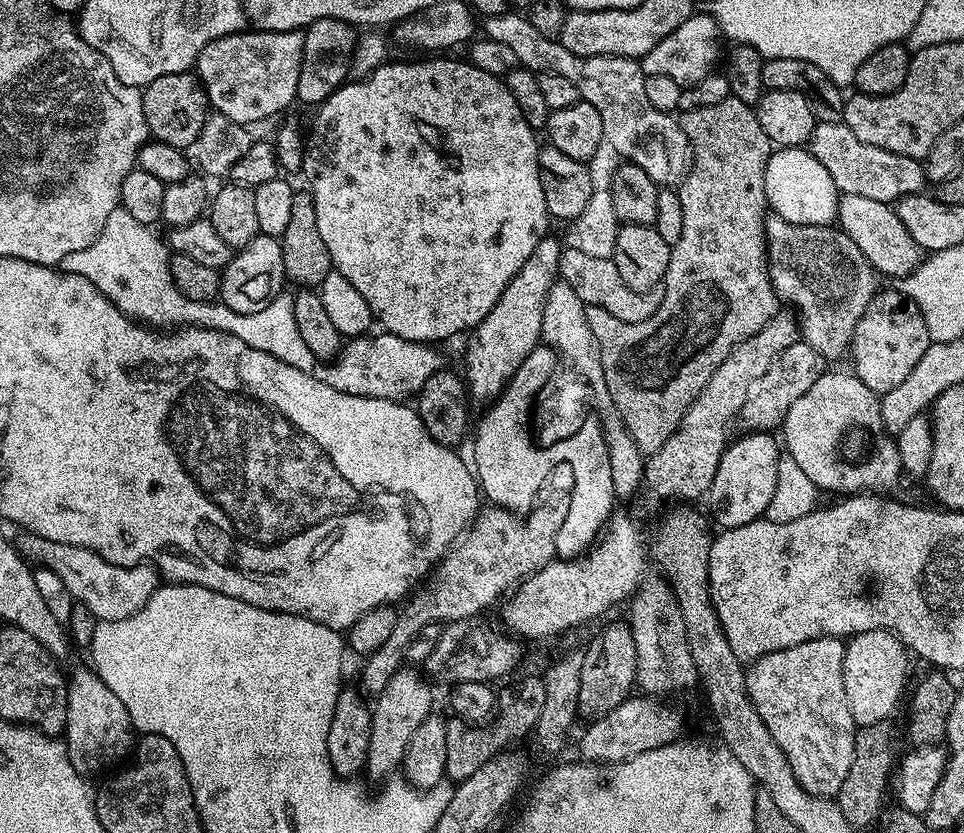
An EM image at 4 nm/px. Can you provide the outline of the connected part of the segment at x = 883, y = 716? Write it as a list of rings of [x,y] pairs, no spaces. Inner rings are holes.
[[[879,628],[851,637],[844,646],[844,689],[850,714],[860,728],[879,724],[889,719],[900,695],[905,695],[910,653],[895,632]]]

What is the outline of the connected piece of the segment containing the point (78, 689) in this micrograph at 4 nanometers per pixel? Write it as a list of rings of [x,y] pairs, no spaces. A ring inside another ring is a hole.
[[[91,667],[76,668],[66,680],[68,701],[66,702],[66,722],[63,739],[68,746],[68,757],[85,778],[92,778],[95,772],[108,768],[111,764],[119,765],[124,755],[127,757],[134,748],[134,729],[132,719],[118,694],[102,682],[102,678]]]

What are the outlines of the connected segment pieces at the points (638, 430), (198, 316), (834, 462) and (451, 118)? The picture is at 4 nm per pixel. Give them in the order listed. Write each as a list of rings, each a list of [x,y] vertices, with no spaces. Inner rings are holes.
[[[731,95],[714,106],[702,106],[689,112],[680,112],[678,119],[680,128],[688,139],[688,146],[692,149],[692,167],[678,188],[682,204],[682,234],[676,244],[672,245],[670,266],[664,275],[666,281],[664,301],[658,306],[658,310],[654,310],[654,314],[650,314],[650,318],[646,318],[646,322],[622,322],[614,318],[610,310],[602,310],[602,306],[586,307],[586,322],[598,342],[602,374],[606,378],[612,407],[618,410],[624,428],[632,435],[638,450],[643,452],[645,457],[654,455],[658,450],[662,450],[662,446],[666,446],[674,430],[678,430],[686,410],[690,410],[690,406],[696,401],[706,382],[710,382],[710,374],[714,374],[714,370],[722,366],[722,362],[731,354],[732,349],[749,340],[754,334],[758,334],[762,326],[766,326],[766,322],[770,322],[778,311],[778,297],[772,285],[772,279],[768,277],[768,241],[764,235],[764,222],[770,208],[766,196],[766,168],[774,151],[774,145],[770,138],[766,138],[766,130],[762,130],[761,124],[758,123],[755,107]]]
[[[115,208],[110,218],[106,218],[106,226],[102,226],[98,238],[94,238],[86,250],[66,254],[63,271],[86,278],[111,304],[118,306],[120,312],[153,330],[175,330],[181,326],[215,328],[217,332],[229,332],[246,342],[246,346],[268,352],[303,372],[311,373],[315,369],[313,367],[317,367],[314,354],[310,354],[306,342],[302,342],[302,334],[298,334],[291,295],[276,296],[274,302],[270,302],[266,310],[258,310],[258,314],[238,314],[216,302],[194,302],[181,294],[178,286],[174,286],[168,265],[169,245],[152,232],[151,227],[138,222],[124,208]]]
[[[825,370],[818,382],[814,382],[814,386],[810,386],[810,390],[806,390],[806,394],[802,394],[802,398],[794,402],[794,406],[790,406],[782,425],[782,448],[787,456],[798,462],[798,467],[810,478],[810,482],[814,482],[817,490],[824,491],[825,488],[828,492],[840,492],[838,494],[887,492],[902,476],[903,468],[896,441],[884,434],[880,399],[877,393],[870,390],[870,386],[866,386],[851,371]],[[862,426],[881,437],[875,442],[865,462],[847,468],[840,461],[840,439],[847,432]]]
[[[416,58],[416,59],[420,59],[420,60],[416,60],[416,61],[414,61],[414,62],[413,62],[413,64],[392,64],[392,63],[393,63],[393,62],[385,62],[385,63],[383,63],[383,64],[381,64],[381,65],[380,65],[380,67],[379,67],[379,68],[376,68],[376,69],[375,69],[375,70],[373,70],[373,72],[371,72],[371,74],[370,74],[370,75],[369,75],[369,76],[366,76],[366,77],[363,77],[363,78],[356,78],[356,79],[353,79],[353,80],[352,80],[352,81],[351,81],[351,82],[345,82],[345,84],[343,84],[343,85],[342,85],[342,87],[341,87],[341,88],[339,88],[339,89],[338,89],[338,90],[334,90],[334,94],[330,94],[330,98],[326,98],[326,99],[325,99],[325,100],[324,100],[324,102],[323,102],[323,104],[321,104],[321,105],[319,105],[319,107],[317,107],[317,108],[316,108],[316,109],[315,109],[315,112],[316,112],[316,121],[314,121],[314,122],[313,122],[313,124],[312,124],[312,137],[311,137],[311,136],[310,136],[310,135],[309,135],[309,136],[308,136],[308,137],[307,137],[307,140],[306,140],[306,151],[305,151],[305,153],[304,153],[304,166],[303,166],[303,171],[304,171],[304,172],[305,172],[305,173],[307,173],[307,172],[308,172],[308,176],[309,176],[309,178],[310,178],[310,179],[312,179],[312,185],[310,185],[310,191],[311,191],[311,193],[312,193],[312,197],[313,197],[313,198],[314,198],[314,210],[315,210],[315,211],[316,211],[316,213],[317,213],[317,214],[318,214],[318,230],[319,230],[319,231],[320,231],[320,232],[321,232],[321,233],[322,233],[322,242],[326,242],[326,250],[330,250],[330,258],[331,258],[331,259],[332,259],[332,266],[333,266],[333,269],[335,269],[335,271],[338,271],[338,272],[340,272],[340,273],[341,273],[341,274],[342,274],[342,275],[343,275],[343,276],[344,276],[344,277],[345,277],[345,278],[346,278],[346,282],[350,282],[350,286],[354,286],[354,290],[358,290],[358,294],[362,294],[362,298],[366,298],[366,306],[370,306],[370,310],[371,310],[371,311],[372,311],[372,314],[373,314],[373,317],[375,317],[375,319],[376,319],[376,320],[377,320],[377,321],[378,321],[378,324],[381,324],[381,326],[382,326],[382,327],[384,327],[384,328],[381,328],[381,329],[383,329],[383,331],[384,331],[384,332],[385,332],[385,333],[388,333],[388,334],[391,334],[391,335],[393,335],[393,336],[397,336],[397,337],[398,337],[398,338],[402,338],[402,339],[403,339],[403,340],[413,340],[413,341],[414,341],[414,342],[415,342],[415,343],[416,343],[416,344],[431,344],[431,345],[435,345],[435,344],[436,344],[436,343],[437,343],[437,341],[436,341],[436,340],[448,340],[448,339],[450,339],[450,338],[451,338],[451,336],[456,336],[456,335],[458,335],[458,334],[459,334],[459,332],[464,332],[464,331],[466,331],[466,332],[465,332],[465,333],[467,333],[467,332],[468,332],[468,331],[469,331],[469,330],[472,330],[472,329],[475,329],[475,327],[476,327],[476,325],[477,325],[477,324],[480,324],[480,323],[482,323],[482,322],[483,322],[483,320],[484,320],[484,319],[485,319],[485,318],[486,318],[486,314],[490,314],[490,310],[494,310],[494,302],[498,302],[498,298],[502,298],[502,290],[506,290],[506,286],[510,286],[510,278],[514,278],[514,274],[518,274],[518,270],[522,270],[522,266],[523,266],[523,264],[525,264],[525,262],[526,262],[526,258],[530,258],[530,254],[534,254],[534,246],[538,246],[538,242],[539,242],[539,241],[540,241],[540,240],[541,240],[541,239],[542,239],[542,237],[544,237],[544,236],[545,236],[545,235],[546,235],[546,233],[547,233],[547,232],[548,232],[548,231],[549,231],[549,228],[548,228],[548,224],[549,224],[549,225],[550,225],[550,217],[549,217],[549,215],[548,215],[548,211],[547,211],[547,210],[546,210],[546,198],[545,198],[545,197],[544,197],[544,196],[543,196],[543,195],[542,195],[542,178],[541,178],[541,177],[540,177],[540,167],[539,167],[539,166],[538,166],[538,158],[539,158],[539,157],[540,157],[540,149],[541,149],[541,145],[540,145],[540,144],[539,144],[539,143],[537,143],[537,144],[536,144],[536,136],[537,136],[537,133],[536,133],[536,132],[535,132],[535,131],[534,131],[534,130],[533,130],[533,129],[532,129],[532,128],[531,128],[531,127],[530,127],[530,125],[528,125],[528,123],[527,123],[527,122],[526,122],[526,118],[522,118],[522,110],[518,110],[518,102],[514,102],[514,94],[510,94],[510,90],[509,90],[509,89],[508,89],[508,86],[507,86],[507,83],[505,83],[505,81],[504,81],[504,80],[503,80],[503,79],[501,79],[501,77],[498,77],[498,76],[495,76],[495,75],[494,75],[494,74],[486,74],[486,70],[478,70],[478,66],[474,66],[474,65],[473,65],[473,64],[469,64],[469,63],[468,63],[468,61],[467,61],[467,59],[464,59],[464,58],[460,58],[460,60],[444,60],[444,59],[448,59],[448,58]]]

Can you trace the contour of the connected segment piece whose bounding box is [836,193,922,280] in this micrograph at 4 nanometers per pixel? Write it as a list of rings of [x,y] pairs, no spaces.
[[[860,194],[839,195],[837,223],[854,242],[871,267],[879,275],[886,275],[901,280],[915,270],[922,259],[921,249],[918,248],[910,232],[906,230],[898,218],[895,209],[877,199],[863,197]]]

